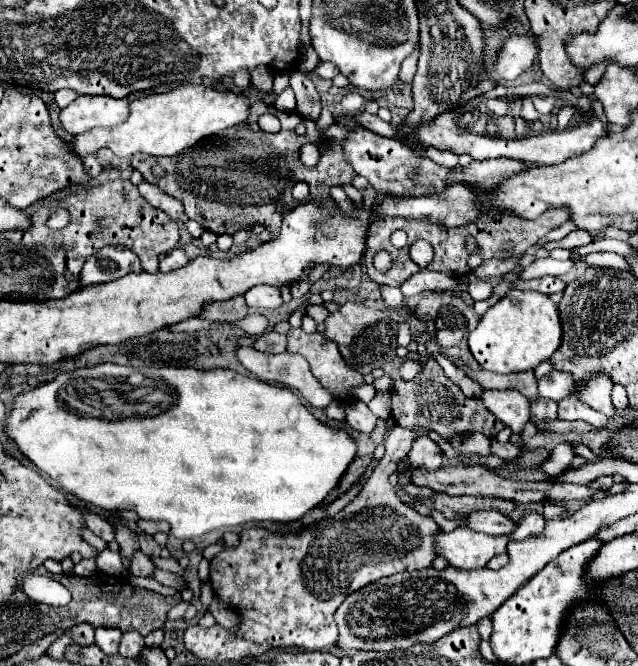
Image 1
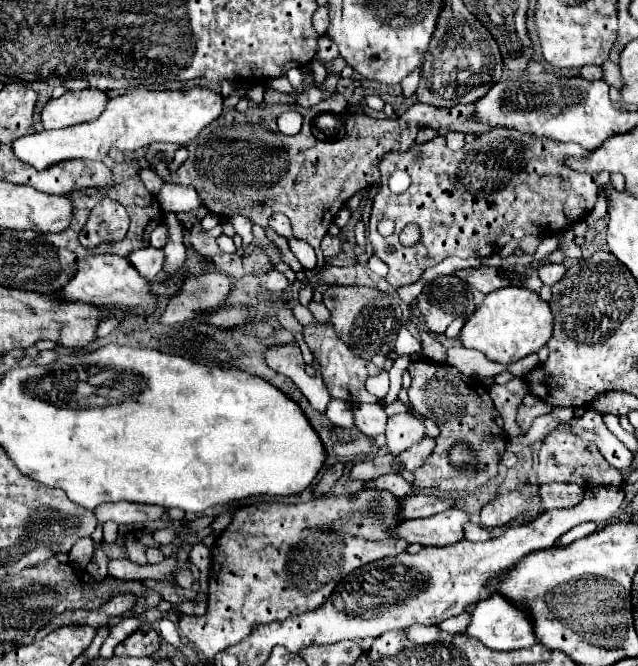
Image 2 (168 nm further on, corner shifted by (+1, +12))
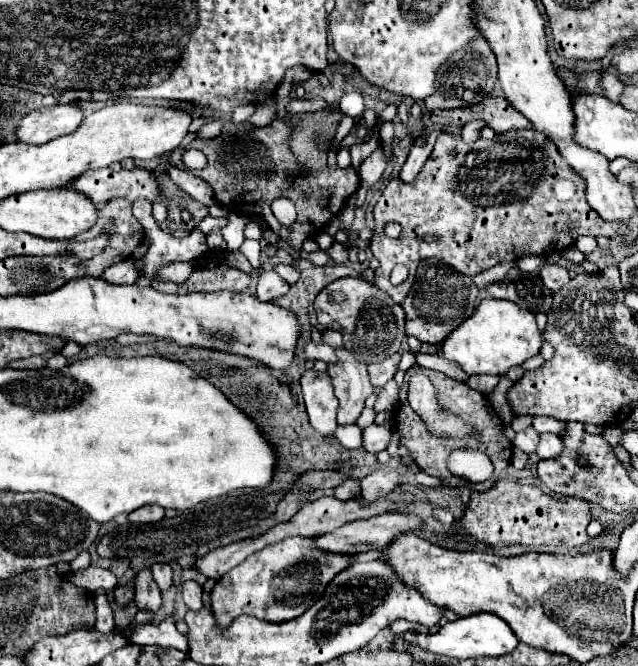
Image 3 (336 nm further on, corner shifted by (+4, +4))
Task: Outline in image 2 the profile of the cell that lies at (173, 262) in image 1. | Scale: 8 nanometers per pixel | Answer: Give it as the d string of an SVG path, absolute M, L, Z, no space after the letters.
M148 246L148 248L140 248L140 250L130 252L126 256L126 260L140 272L140 276L152 280L162 270L164 254L162 254L162 250Z

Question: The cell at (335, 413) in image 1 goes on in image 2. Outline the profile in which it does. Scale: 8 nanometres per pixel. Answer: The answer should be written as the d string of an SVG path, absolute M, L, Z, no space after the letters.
M332 400L332 402L328 404L326 416L328 416L328 420L330 420L334 426L340 426L340 428L352 428L352 426L354 426L352 406L350 406L350 404L344 404L344 402L340 402L340 400Z

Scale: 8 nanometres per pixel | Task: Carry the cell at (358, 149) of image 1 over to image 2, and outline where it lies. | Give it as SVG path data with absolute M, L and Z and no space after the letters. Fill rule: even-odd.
M496 128L492 132L486 132L484 136L478 136L476 142L466 144L462 150L450 150L446 146L444 136L436 136L434 140L426 144L414 144L404 154L388 154L380 162L382 172L382 186L380 192L374 198L372 216L370 216L370 242L374 248L374 254L380 256L390 272L386 276L386 282L394 288L410 286L414 284L426 268L436 266L448 256L460 256L460 258L484 258L490 254L496 254L502 246L506 246L510 240L522 240L524 236L554 236L558 232L568 230L578 220L584 220L590 210L596 204L596 176L594 174L580 174L574 172L564 164L566 158L588 158L592 152L578 144L564 144L550 138L536 138L530 132L518 132L514 128ZM394 170L406 170L412 178L412 186L404 194L394 194L386 178ZM572 178L572 188L562 190L560 180ZM382 218L390 218L396 224L396 230L392 236L384 238L378 234L376 224ZM406 224L418 224L422 230L422 240L416 246L402 246L398 242L398 234ZM394 244L396 252L386 252L386 246Z

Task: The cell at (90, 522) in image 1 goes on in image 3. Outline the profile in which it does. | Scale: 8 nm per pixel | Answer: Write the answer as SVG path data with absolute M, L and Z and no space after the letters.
M147 504L147 506L141 506L137 512L131 512L129 514L129 522L133 524L153 524L157 520L163 518L163 508L157 506L157 504Z

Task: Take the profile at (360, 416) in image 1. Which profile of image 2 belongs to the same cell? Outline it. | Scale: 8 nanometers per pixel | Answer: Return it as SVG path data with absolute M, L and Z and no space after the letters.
M360 404L360 408L354 408L356 428L368 438L376 438L384 434L386 420L388 416L380 404Z

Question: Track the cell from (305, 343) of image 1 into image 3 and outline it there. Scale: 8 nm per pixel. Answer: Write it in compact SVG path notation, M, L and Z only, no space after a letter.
M335 348L335 354L337 362L327 364L327 374L339 400L337 422L355 424L365 408L365 398L373 392L367 364L355 360L353 354L343 348Z

